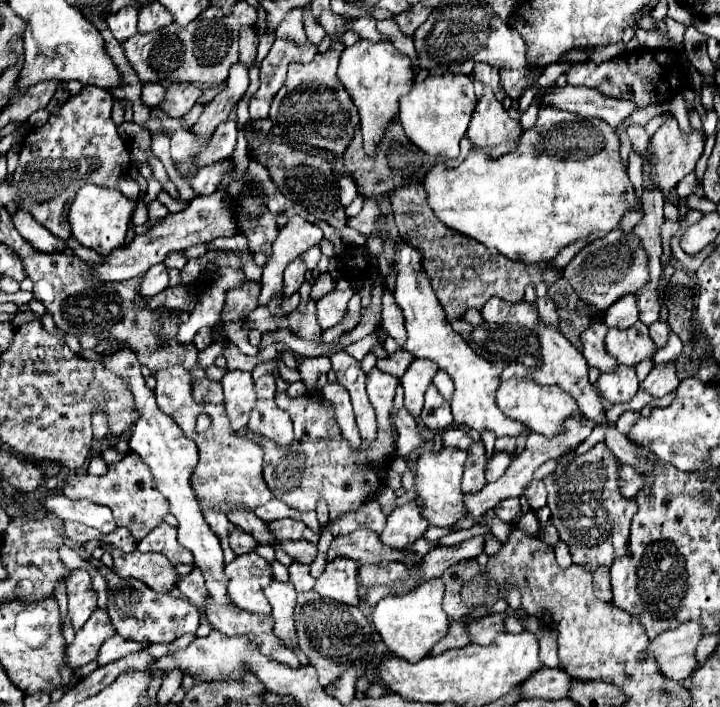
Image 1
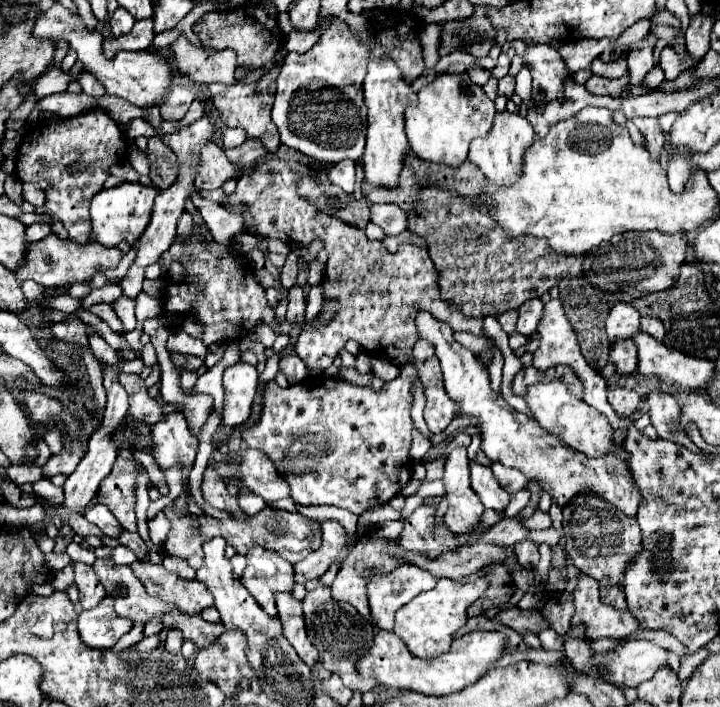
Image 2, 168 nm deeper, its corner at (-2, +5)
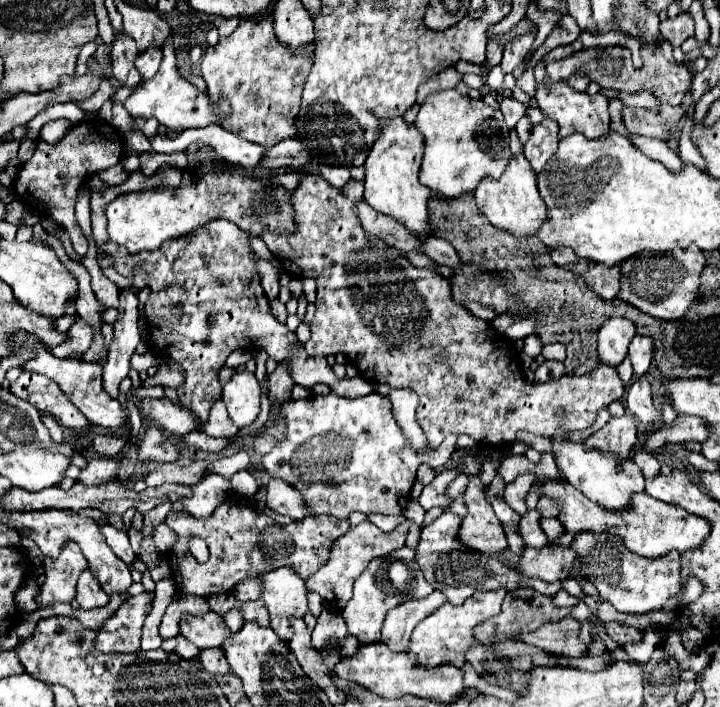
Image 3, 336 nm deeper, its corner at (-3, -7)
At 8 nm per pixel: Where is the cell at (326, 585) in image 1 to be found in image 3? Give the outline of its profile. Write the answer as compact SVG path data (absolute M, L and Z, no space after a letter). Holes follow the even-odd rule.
M403 546L399 550L393 550L381 558L371 560L369 568L355 580L353 596L341 610L347 628L361 644L371 644L377 642L381 636L381 626L383 626L383 616L387 614L389 608L395 604L401 604L407 598L421 598L431 594L431 584L425 580L421 568L415 564L415 550Z

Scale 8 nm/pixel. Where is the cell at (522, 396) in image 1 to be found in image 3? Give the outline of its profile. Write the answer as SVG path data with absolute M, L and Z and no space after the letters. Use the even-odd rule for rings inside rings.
M563 408L555 410L555 418L561 422L561 428L549 440L553 444L553 458L559 466L559 470L565 474L565 478L577 490L581 490L585 496L589 496L589 500L595 500L603 508L611 508L611 510L627 508L627 504L631 500L631 494L633 492L643 492L643 486L645 486L643 472L637 468L637 464L631 458L623 460L613 452L589 450L589 448L585 448L585 440L573 442L565 432L567 416L565 416Z

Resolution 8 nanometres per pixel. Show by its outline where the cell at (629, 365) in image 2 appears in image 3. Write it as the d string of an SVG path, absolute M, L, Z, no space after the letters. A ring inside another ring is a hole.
M645 376L637 378L631 384L631 392L627 392L627 410L641 422L651 422L651 424L659 424L661 422L661 414L659 410L653 406L651 400L651 388Z

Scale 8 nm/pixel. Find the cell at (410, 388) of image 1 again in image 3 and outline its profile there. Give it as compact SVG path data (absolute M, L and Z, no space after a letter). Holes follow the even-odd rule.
M327 394L327 396L311 396L307 400L289 400L281 406L281 414L287 426L285 438L279 440L271 452L261 456L261 466L267 474L273 474L285 480L287 484L303 482L307 486L303 498L307 512L311 516L329 514L345 520L353 510L359 510L363 514L371 512L401 514L405 502L409 500L417 468L421 464L443 466L451 458L457 442L457 436L451 434L439 448L427 448L423 452L415 452L413 446L399 432L391 414L389 400L379 394L367 394L363 398L343 398L337 394Z

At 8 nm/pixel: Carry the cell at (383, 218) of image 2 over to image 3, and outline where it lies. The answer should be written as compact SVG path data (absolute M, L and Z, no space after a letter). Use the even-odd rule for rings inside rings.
M417 236L417 240L421 242L421 250L423 250L423 254L427 254L433 262L437 262L437 264L445 264L445 266L449 266L449 268L457 268L457 266L461 266L461 260L459 260L459 256L457 256L457 252L453 250L453 246L447 242L447 240L441 240L441 238L419 238Z

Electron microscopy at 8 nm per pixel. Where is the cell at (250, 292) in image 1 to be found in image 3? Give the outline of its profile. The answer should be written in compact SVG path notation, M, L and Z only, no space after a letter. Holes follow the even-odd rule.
M211 220L209 224L197 228L195 232L191 232L189 236L181 236L181 238L173 238L161 244L159 250L153 252L139 252L139 254L131 254L131 252L123 252L123 248L115 248L111 242L107 242L105 246L105 254L115 258L115 270L121 276L131 276L135 264L143 264L143 268L147 268L149 274L149 300L145 302L145 318L147 318L147 326L149 326L149 340L151 346L155 346L159 352L171 356L173 360L177 360L181 364L181 368L185 370L185 384L177 390L181 404L185 404L187 408L191 408L193 412L197 412L197 416L201 418L201 422L207 422L209 418L209 410L211 410L211 398L209 396L219 396L221 392L221 384L219 384L219 370L223 368L227 356L237 350L253 350L253 348L261 348L265 350L269 356L273 356L277 362L281 360L291 360L289 372L295 380L295 384L305 386L305 388L313 388L315 384L329 384L331 390L335 394L341 396L365 396L373 392L373 384L367 382L363 376L355 376L353 380L343 378L339 380L331 366L327 364L325 358L311 358L307 356L305 350L301 350L299 354L289 354L289 344L295 340L295 336L289 336L289 328L285 324L281 324L269 310L269 300L263 292L263 288L259 284L249 284L249 282L241 282L233 286L233 280L229 284L229 270L257 270L255 268L255 260L251 258L251 246L249 246L249 238L247 234L233 222L229 220Z

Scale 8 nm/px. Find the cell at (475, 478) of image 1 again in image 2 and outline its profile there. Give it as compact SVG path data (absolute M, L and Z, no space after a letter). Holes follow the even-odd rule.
M470 460L470 474L472 474L472 490L480 496L484 508L504 514L504 510L510 502L510 496L498 484L498 480L494 480L492 470L482 466L482 464L476 464L474 460Z

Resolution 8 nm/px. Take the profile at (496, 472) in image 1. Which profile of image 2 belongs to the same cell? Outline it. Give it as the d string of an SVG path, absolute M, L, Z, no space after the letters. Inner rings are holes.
M494 462L494 464L492 464L492 470L494 470L496 480L500 482L500 486L502 486L508 494L514 494L514 492L522 490L522 488L528 484L526 476L524 476L520 470L516 470L516 468L506 468L506 466L502 466L500 462Z

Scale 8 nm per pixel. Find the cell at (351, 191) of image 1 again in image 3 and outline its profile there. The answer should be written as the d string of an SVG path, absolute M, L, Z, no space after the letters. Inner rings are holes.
M321 164L319 170L321 170L321 176L323 176L333 188L343 188L343 186L351 180L349 168L331 168L331 166L327 166L327 164Z

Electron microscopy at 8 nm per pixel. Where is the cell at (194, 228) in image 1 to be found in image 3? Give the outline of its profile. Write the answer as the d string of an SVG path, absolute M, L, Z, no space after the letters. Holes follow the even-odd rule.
M305 176L299 180L297 188L291 192L291 208L293 208L293 220L295 220L295 230L293 232L287 232L287 234L275 234L275 232L269 232L265 230L261 234L261 238L265 240L267 248L271 250L271 254L281 262L281 266L291 272L293 276L297 278L315 278L317 280L317 300L315 300L315 306L317 306L317 312L315 312L315 318L311 322L311 338L303 344L305 352L309 356L331 356L335 352L341 352L345 356L349 356L349 360L357 366L357 370L361 372L361 376L365 376L367 380L371 382L383 382L383 384L389 384L391 388L411 388L413 392L417 392L419 396L419 408L417 408L417 422L419 426L423 428L428 442L433 447L438 447L444 440L445 434L467 434L471 438L507 438L507 444L511 444L515 440L515 434L519 430L527 430L531 434L537 434L537 436L551 436L551 432L555 432L555 416L553 416L553 410L557 406L563 406L567 410L567 418L569 418L569 424L567 428L573 428L573 430L585 430L589 428L595 418L597 418L597 410L601 406L607 406L611 404L613 400L619 400L623 396L623 382L619 380L615 368L607 366L607 364L601 364L599 368L591 370L589 374L585 376L561 376L559 380L555 382L545 382L545 384L529 384L521 372L521 360L519 360L519 354L517 354L517 348L515 344L507 338L507 336L497 336L493 326L477 316L473 316L467 308L455 304L451 300L451 286L447 282L447 278L431 272L431 270L425 270L425 268L417 268L413 266L411 262L407 262L403 258L401 252L397 254L387 254L385 252L391 252L387 246L383 246L381 240L375 240L375 236L367 236L361 228L359 228L359 220L355 216L355 202L361 200L363 196L363 182L357 182L357 180L351 180L347 186L343 186L341 190L337 188L331 188L321 176Z

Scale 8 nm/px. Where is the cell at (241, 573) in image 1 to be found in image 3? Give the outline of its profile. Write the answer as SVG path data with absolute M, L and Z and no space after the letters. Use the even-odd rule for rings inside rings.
M277 568L257 576L261 582L259 600L267 606L269 626L283 638L291 640L289 616L301 618L307 612L305 582L291 568Z

